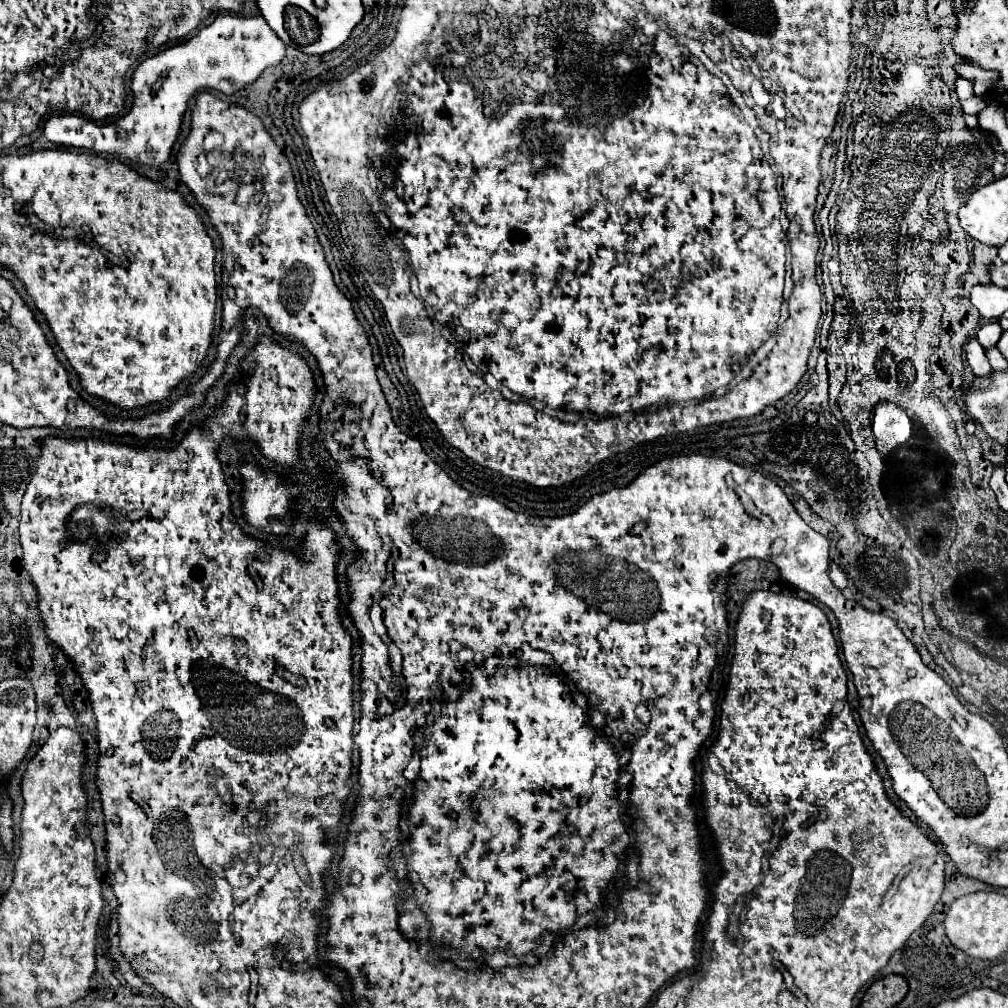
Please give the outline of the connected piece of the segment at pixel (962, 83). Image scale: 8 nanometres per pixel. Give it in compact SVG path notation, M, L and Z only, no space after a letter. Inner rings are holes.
M958 79L958 81L956 81L956 93L958 93L958 97L960 97L962 101L976 97L976 93L974 93L974 89L972 89L972 83L970 83L968 79Z

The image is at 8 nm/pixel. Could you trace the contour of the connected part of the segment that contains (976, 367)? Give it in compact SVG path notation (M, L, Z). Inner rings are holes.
M976 337L968 339L968 343L964 345L964 351L966 351L966 359L968 359L968 363L970 363L976 377L984 379L984 377L992 375L992 367L990 367L990 363L986 359L986 353L984 353L982 345L976 341Z

